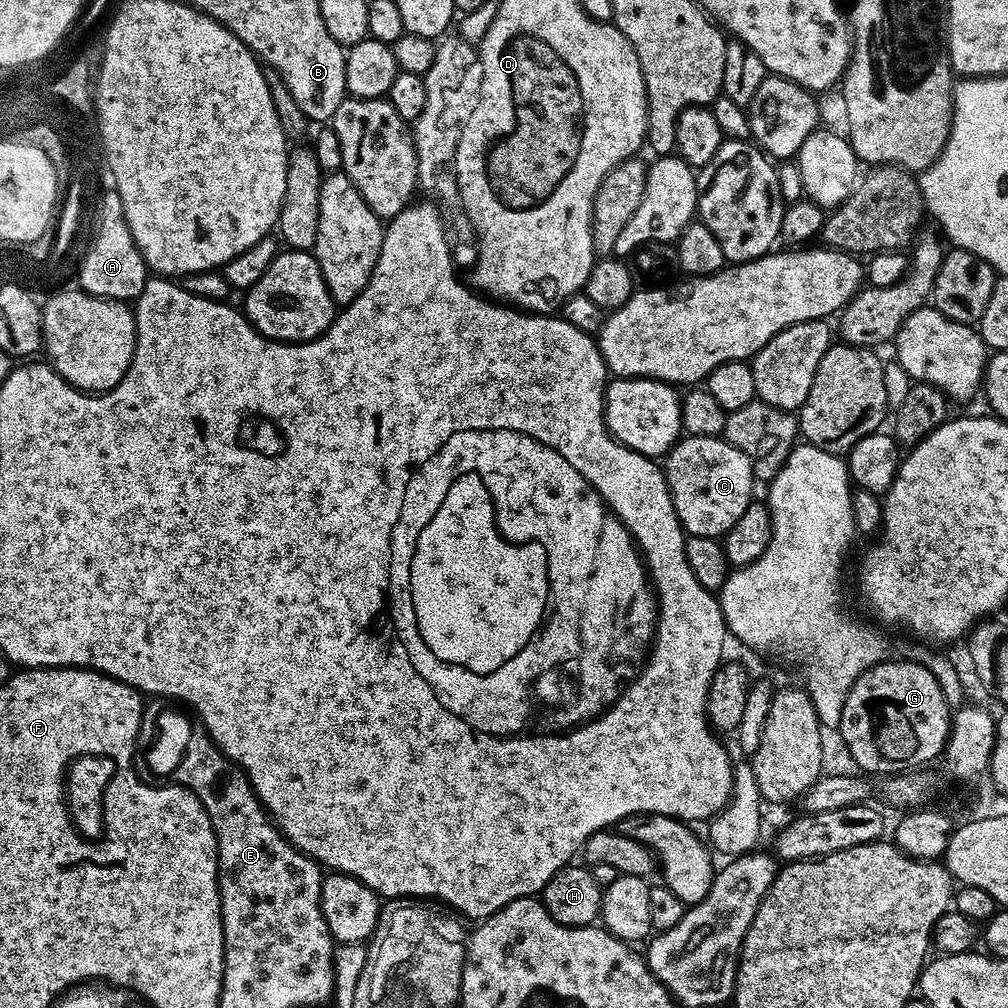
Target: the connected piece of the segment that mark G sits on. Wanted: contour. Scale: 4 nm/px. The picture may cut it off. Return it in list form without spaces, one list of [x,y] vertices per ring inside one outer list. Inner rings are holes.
[[[892,658],[877,664],[866,674],[862,674],[862,678],[858,678],[846,698],[838,735],[844,739],[844,744],[848,747],[853,762],[861,768],[857,768],[861,773],[877,772],[877,777],[880,778],[889,774],[908,774],[928,766],[924,764],[938,759],[943,754],[944,747],[949,747],[954,712],[953,709],[948,709],[948,700],[949,697],[937,678],[926,666]]]

